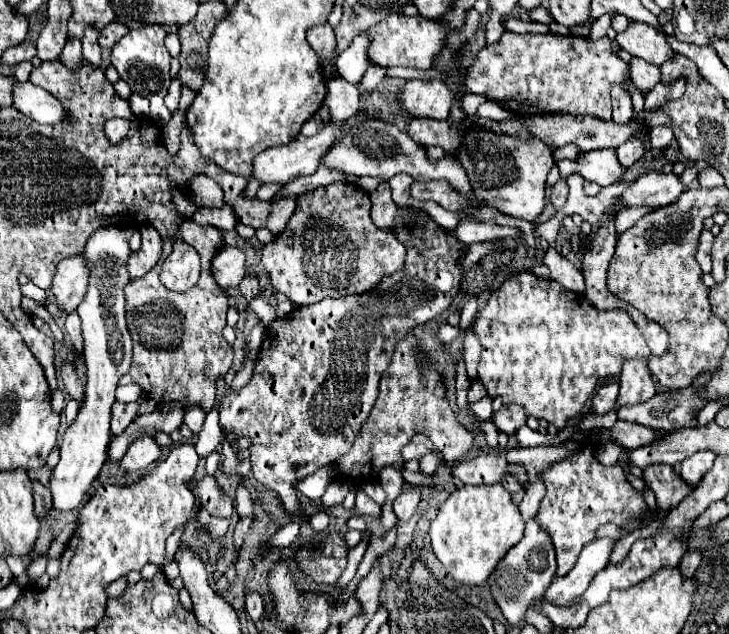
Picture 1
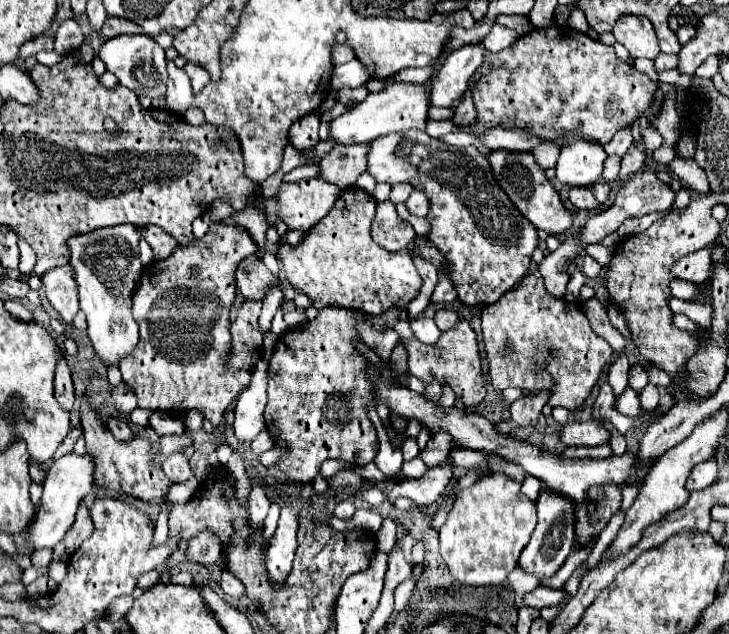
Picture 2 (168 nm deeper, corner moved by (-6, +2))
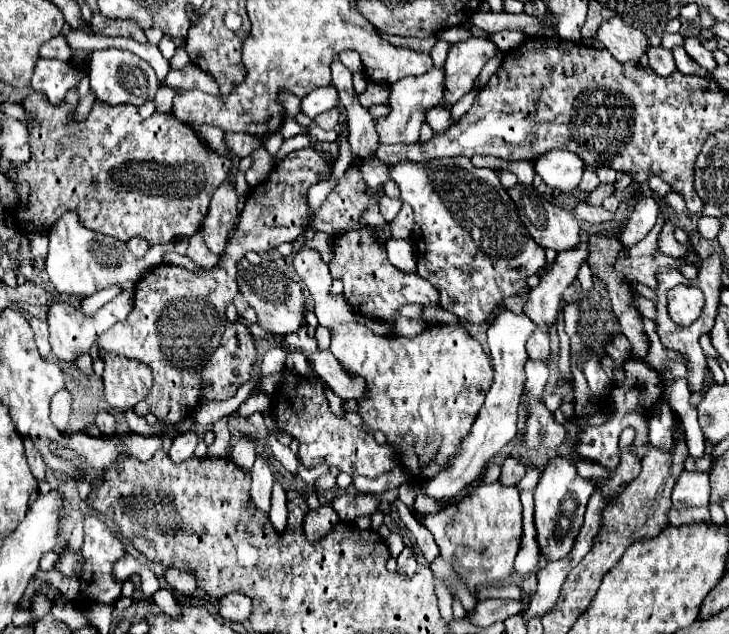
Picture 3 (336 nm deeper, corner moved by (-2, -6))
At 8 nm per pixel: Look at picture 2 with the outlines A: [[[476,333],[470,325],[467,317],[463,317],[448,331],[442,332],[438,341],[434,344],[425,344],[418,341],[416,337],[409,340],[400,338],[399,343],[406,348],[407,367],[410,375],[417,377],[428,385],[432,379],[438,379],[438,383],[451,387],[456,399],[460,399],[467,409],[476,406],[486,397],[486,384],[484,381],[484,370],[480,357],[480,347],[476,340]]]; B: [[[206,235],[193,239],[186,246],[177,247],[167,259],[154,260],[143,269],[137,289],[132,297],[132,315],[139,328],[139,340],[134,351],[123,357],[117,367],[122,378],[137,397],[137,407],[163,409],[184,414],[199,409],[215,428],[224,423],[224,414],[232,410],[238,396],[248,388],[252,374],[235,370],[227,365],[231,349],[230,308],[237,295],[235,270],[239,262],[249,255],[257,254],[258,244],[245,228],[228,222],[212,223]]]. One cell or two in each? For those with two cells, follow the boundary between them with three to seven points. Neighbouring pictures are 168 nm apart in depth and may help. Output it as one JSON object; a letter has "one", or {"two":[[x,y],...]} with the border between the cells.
{"A":"one","B":"one"}

